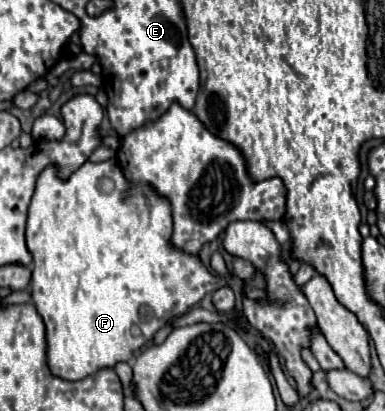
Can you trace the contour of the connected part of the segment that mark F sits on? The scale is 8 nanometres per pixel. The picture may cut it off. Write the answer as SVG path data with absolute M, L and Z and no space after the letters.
M107 160L101 164L85 162L83 168L79 168L67 182L63 182L55 176L55 168L45 168L45 172L37 180L37 188L35 188L31 206L29 206L29 220L27 220L25 236L27 236L27 248L33 256L31 298L33 298L35 308L47 328L47 364L49 364L49 370L53 376L69 380L69 382L77 382L77 380L83 380L103 368L115 368L119 362L129 362L133 358L133 354L155 336L155 332L159 328L163 328L169 320L185 314L189 308L193 308L207 294L205 284L213 284L211 278L215 280L217 276L211 276L197 256L189 256L177 248L171 248L169 246L171 230L173 230L173 224L171 224L169 202L165 198L157 196L149 186L131 186L123 178L115 160Z

